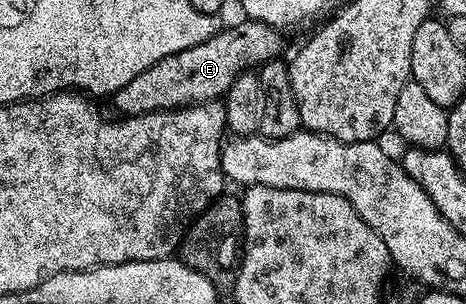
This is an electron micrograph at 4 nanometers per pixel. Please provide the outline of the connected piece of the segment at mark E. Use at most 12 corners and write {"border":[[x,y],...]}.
{"border":[[263,21],[221,28],[116,89],[118,107],[223,96],[279,54]]}

